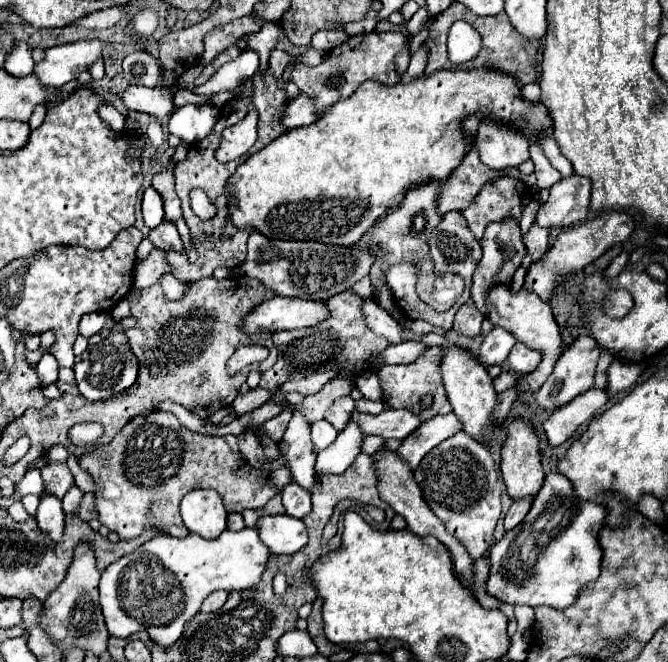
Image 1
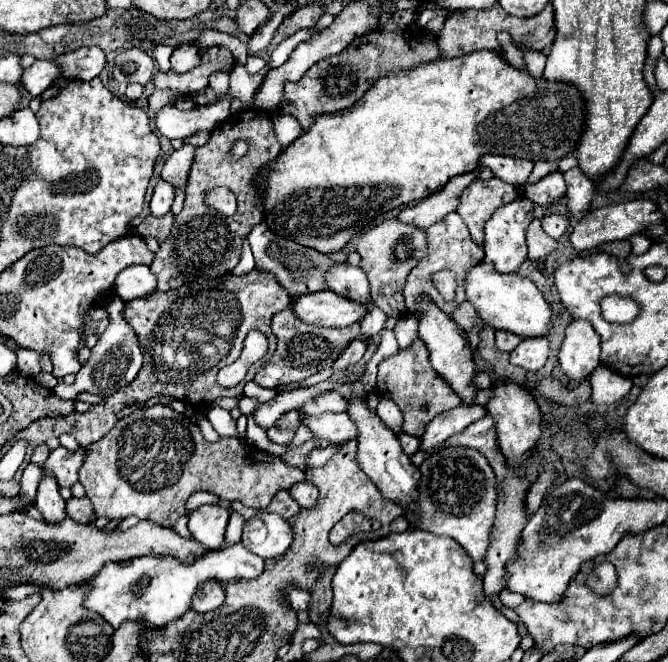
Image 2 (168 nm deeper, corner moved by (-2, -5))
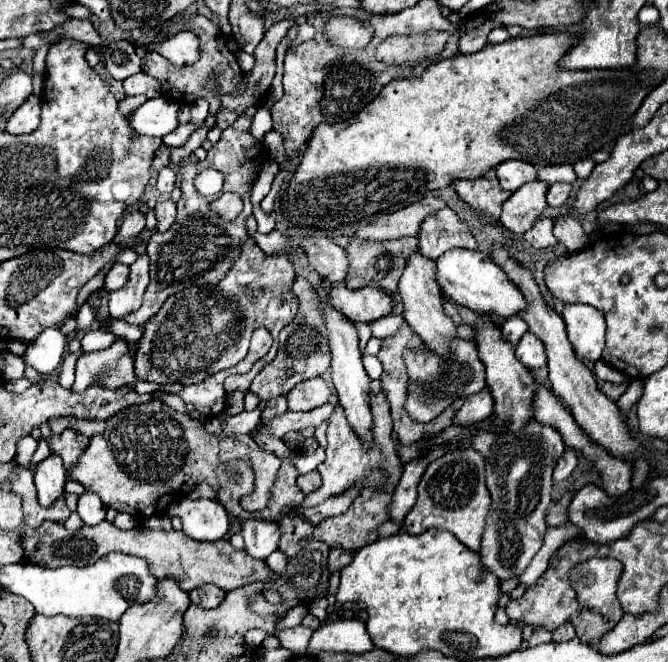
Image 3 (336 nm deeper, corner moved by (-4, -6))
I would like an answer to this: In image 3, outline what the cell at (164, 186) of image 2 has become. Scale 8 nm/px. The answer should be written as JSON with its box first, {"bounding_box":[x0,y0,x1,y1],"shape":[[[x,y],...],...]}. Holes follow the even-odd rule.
{"bounding_box":[156,167,176,195],"shape":[[[164,167],[164,169],[160,171],[160,175],[158,175],[156,189],[158,189],[160,193],[164,193],[164,195],[170,195],[170,193],[172,193],[172,189],[174,189],[174,181],[176,181],[174,171],[172,171],[170,167]]]}

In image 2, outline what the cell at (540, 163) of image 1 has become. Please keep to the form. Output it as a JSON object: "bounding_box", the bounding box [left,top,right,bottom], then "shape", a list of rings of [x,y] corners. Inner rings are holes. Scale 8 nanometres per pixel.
{"bounding_box":[524,172,566,208],"shape":[[[554,172],[550,176],[542,178],[540,182],[526,186],[524,192],[538,206],[550,208],[556,200],[560,200],[566,194],[566,184],[564,184],[564,178],[562,178],[562,172]]]}

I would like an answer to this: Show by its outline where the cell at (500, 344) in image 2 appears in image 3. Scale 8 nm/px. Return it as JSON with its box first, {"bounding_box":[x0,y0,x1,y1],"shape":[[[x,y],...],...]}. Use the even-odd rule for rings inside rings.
{"bounding_box":[500,317,528,345],"shape":[[[512,317],[512,319],[508,319],[508,321],[502,323],[500,331],[502,331],[502,337],[504,337],[508,343],[516,345],[516,343],[520,341],[520,337],[528,331],[528,325],[526,325],[520,317]]]}

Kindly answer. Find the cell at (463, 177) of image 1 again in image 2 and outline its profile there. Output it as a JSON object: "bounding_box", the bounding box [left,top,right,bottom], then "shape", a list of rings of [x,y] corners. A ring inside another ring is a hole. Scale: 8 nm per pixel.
{"bounding_box":[396,172,478,230],"shape":[[[470,172],[470,174],[462,174],[462,176],[452,178],[444,186],[444,190],[440,190],[440,192],[436,192],[436,194],[424,198],[424,200],[420,200],[414,206],[408,206],[408,208],[400,210],[398,216],[396,216],[396,220],[426,230],[428,226],[432,226],[434,222],[442,220],[446,214],[450,214],[450,212],[456,210],[456,200],[458,200],[460,192],[474,178],[478,178],[478,172]]]}

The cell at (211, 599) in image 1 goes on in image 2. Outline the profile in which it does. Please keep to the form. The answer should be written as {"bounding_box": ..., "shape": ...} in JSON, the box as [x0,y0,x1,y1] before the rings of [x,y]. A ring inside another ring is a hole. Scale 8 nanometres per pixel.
{"bounding_box":[192,580,226,612],"shape":[[[208,580],[208,582],[204,582],[204,584],[198,588],[198,592],[192,596],[192,610],[196,610],[196,612],[216,610],[216,608],[222,606],[224,598],[226,598],[226,592],[224,592],[222,584]]]}

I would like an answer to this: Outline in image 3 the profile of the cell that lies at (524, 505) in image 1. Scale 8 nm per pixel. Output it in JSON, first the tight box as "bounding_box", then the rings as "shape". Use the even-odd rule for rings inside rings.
{"bounding_box":[552,449,578,483],"shape":[[[566,449],[564,455],[558,459],[558,463],[556,463],[556,467],[554,467],[554,475],[552,475],[552,477],[554,477],[554,483],[560,483],[560,481],[568,479],[570,473],[574,471],[576,463],[578,463],[576,453],[574,453],[572,449]]]}

